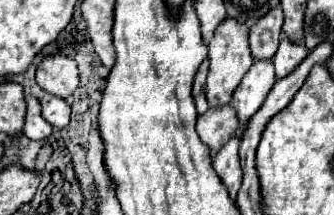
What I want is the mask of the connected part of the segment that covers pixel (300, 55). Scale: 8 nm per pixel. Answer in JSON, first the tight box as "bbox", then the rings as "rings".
{"bbox":[273,39,309,79],"rings":[[[283,39],[279,43],[279,49],[273,57],[273,65],[275,65],[275,75],[281,79],[281,77],[287,77],[287,73],[291,73],[305,57],[307,57],[309,49],[299,43],[299,45],[291,45],[291,41]]]}

